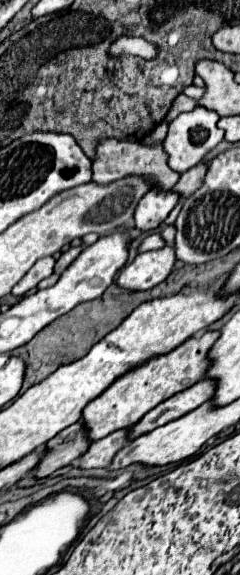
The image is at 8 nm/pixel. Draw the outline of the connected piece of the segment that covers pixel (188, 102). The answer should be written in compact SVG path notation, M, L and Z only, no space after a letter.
M180 94L180 96L176 96L176 100L174 100L174 104L172 104L172 108L170 108L170 112L168 112L168 116L166 116L164 120L172 122L178 114L182 114L182 112L190 112L190 110L194 110L198 104L200 104L198 100L192 100L192 98Z

